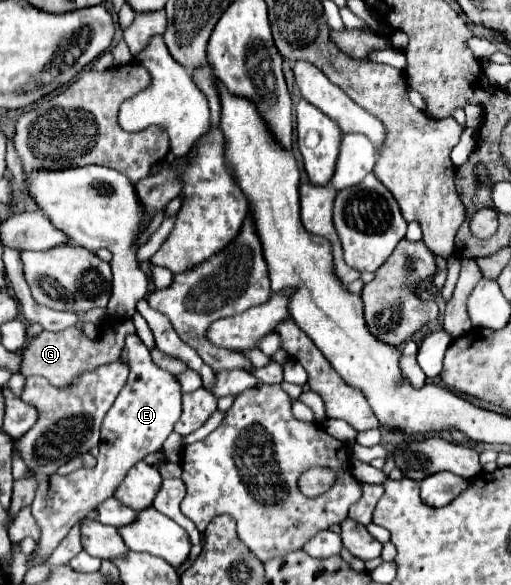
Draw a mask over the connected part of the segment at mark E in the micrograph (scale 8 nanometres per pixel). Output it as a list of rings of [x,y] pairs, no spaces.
[[[127,336],[119,356],[129,366],[129,378],[119,392],[113,408],[107,412],[100,431],[99,455],[95,468],[81,468],[67,476],[51,474],[45,476],[31,504],[33,518],[39,526],[39,540],[31,556],[27,556],[27,568],[41,566],[53,554],[55,546],[67,536],[71,526],[95,510],[105,498],[113,496],[119,482],[125,478],[131,466],[135,466],[145,454],[161,450],[167,436],[173,432],[181,416],[181,392],[173,374],[161,370],[153,360],[139,336]]]

